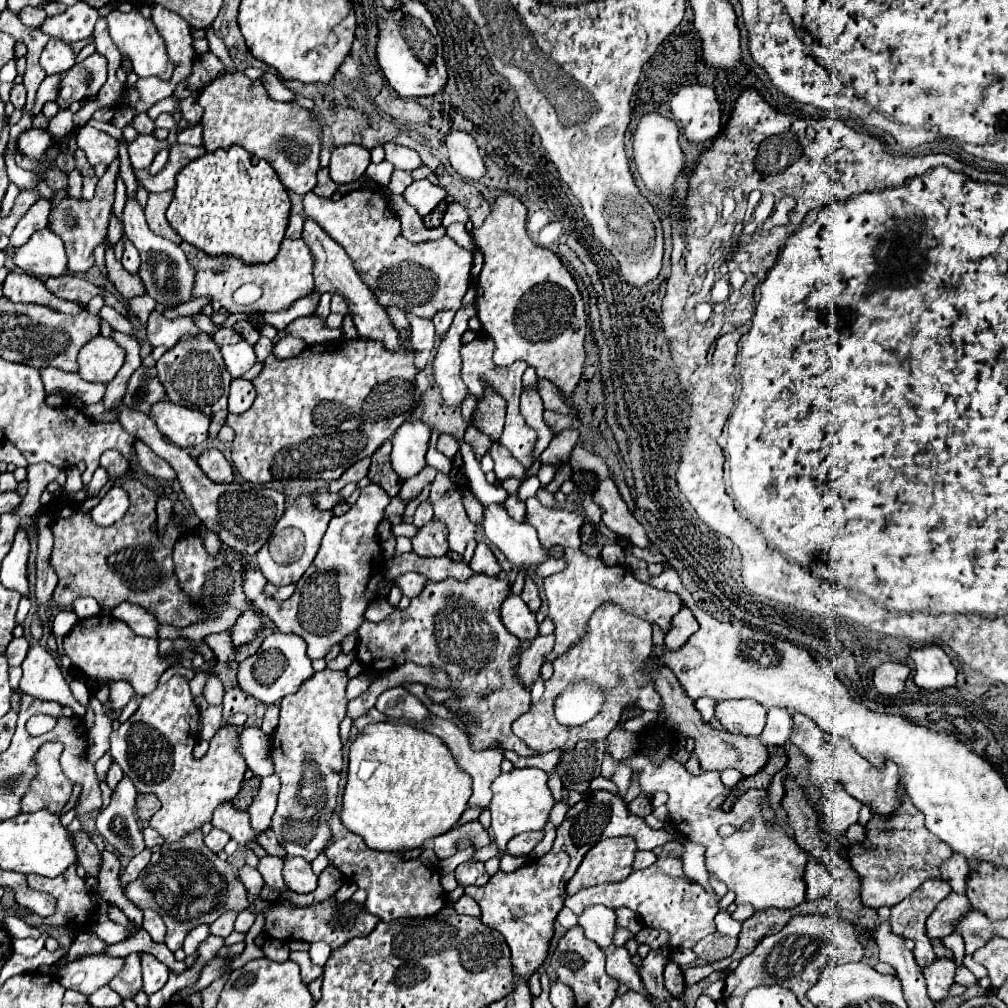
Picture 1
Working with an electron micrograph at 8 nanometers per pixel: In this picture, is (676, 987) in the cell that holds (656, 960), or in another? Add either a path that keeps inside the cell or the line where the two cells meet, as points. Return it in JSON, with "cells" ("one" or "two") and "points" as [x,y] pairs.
{"cells":"two","points":[[669,960],[669,962],[666,964],[666,967],[664,968],[664,984],[666,990],[669,992],[669,995]]}

